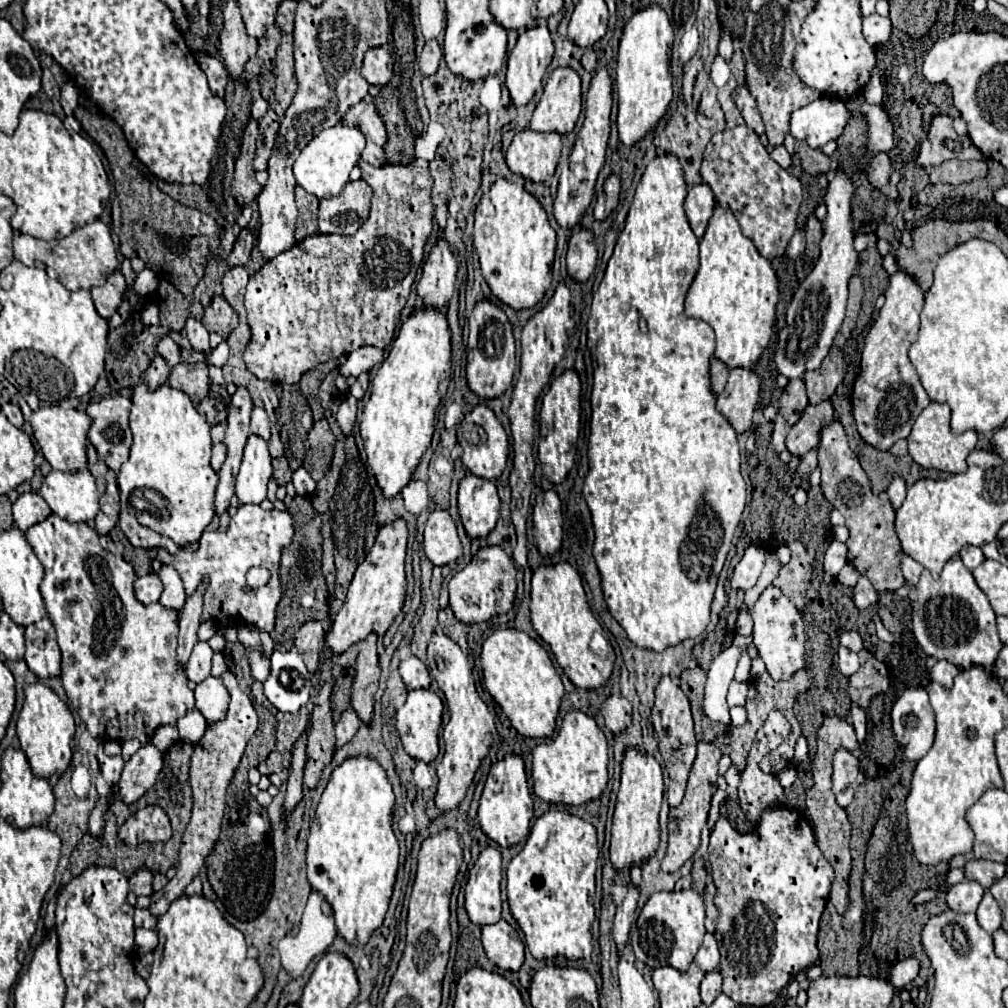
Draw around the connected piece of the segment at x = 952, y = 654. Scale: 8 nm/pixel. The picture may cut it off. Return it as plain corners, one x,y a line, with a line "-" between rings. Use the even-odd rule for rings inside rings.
960,559
950,561
938,579
934,579
928,569
922,571
920,581
914,587
912,631
926,655
946,659
960,669
970,669
974,665
990,669
1002,649
996,613

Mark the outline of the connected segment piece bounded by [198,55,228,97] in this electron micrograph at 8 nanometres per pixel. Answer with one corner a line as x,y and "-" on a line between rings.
198,55
198,61
200,61
202,71
208,77
208,85
212,89
212,93
218,97
224,97
224,87
228,83
228,73
226,73
224,65
220,61
212,59
210,55

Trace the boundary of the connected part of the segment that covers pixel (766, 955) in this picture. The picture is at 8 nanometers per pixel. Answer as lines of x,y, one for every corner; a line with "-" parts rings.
784,807
766,811
754,833
746,835
740,835
736,829
732,829
726,817
720,817
710,835
708,853
716,885
714,903
720,913
714,935
722,955
722,993
726,993
738,1005
766,1007
778,997
782,987
818,961
818,921
828,901
834,869
820,853
806,817

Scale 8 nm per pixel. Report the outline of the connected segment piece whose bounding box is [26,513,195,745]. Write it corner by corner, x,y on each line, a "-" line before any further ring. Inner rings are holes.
48,515
44,521
32,525
26,531
26,539
32,545
36,557
40,559
40,563
44,565
44,581
40,585
44,603
46,603
46,611
48,617
52,619
56,633
58,633
58,645
62,649
62,683
66,689
68,699
72,701
72,707
78,711
78,715
82,717
86,729
102,741
126,741
136,737
142,745
146,745
150,741
150,737
154,735
156,727
160,725
174,725
188,709
195,707
194,691
188,689
188,679
186,673
182,669
178,669
176,665
176,637
178,637
178,611
170,611
164,609
160,603
152,603
152,605
142,605
136,597
134,597
134,569
130,563
126,563
122,557
114,557
110,551
100,547
100,537
98,533
88,527
86,523
68,523
66,519
58,517
58,515

